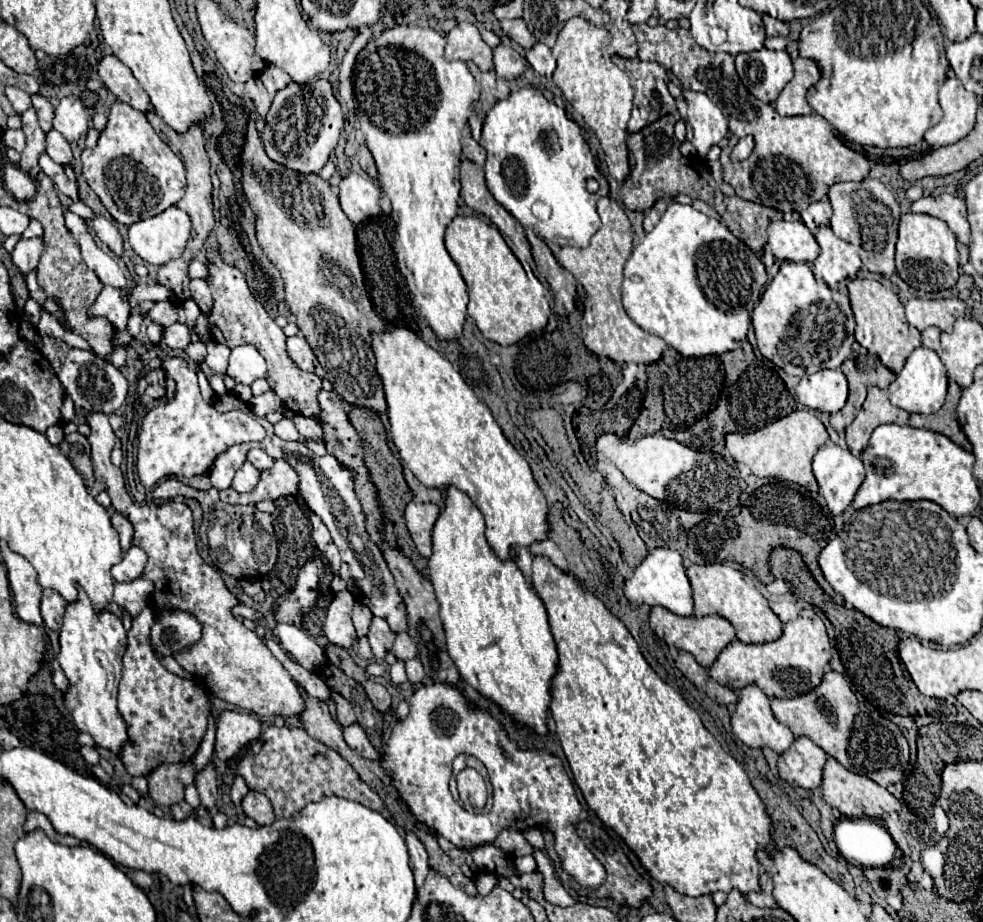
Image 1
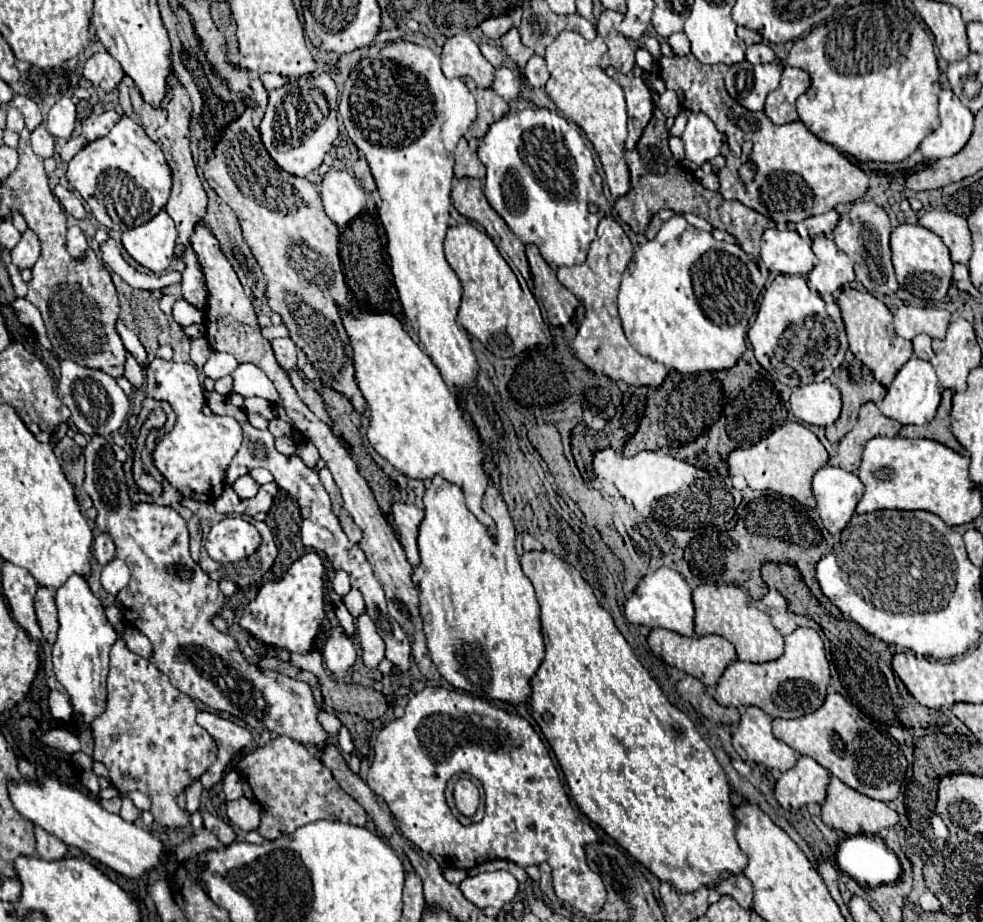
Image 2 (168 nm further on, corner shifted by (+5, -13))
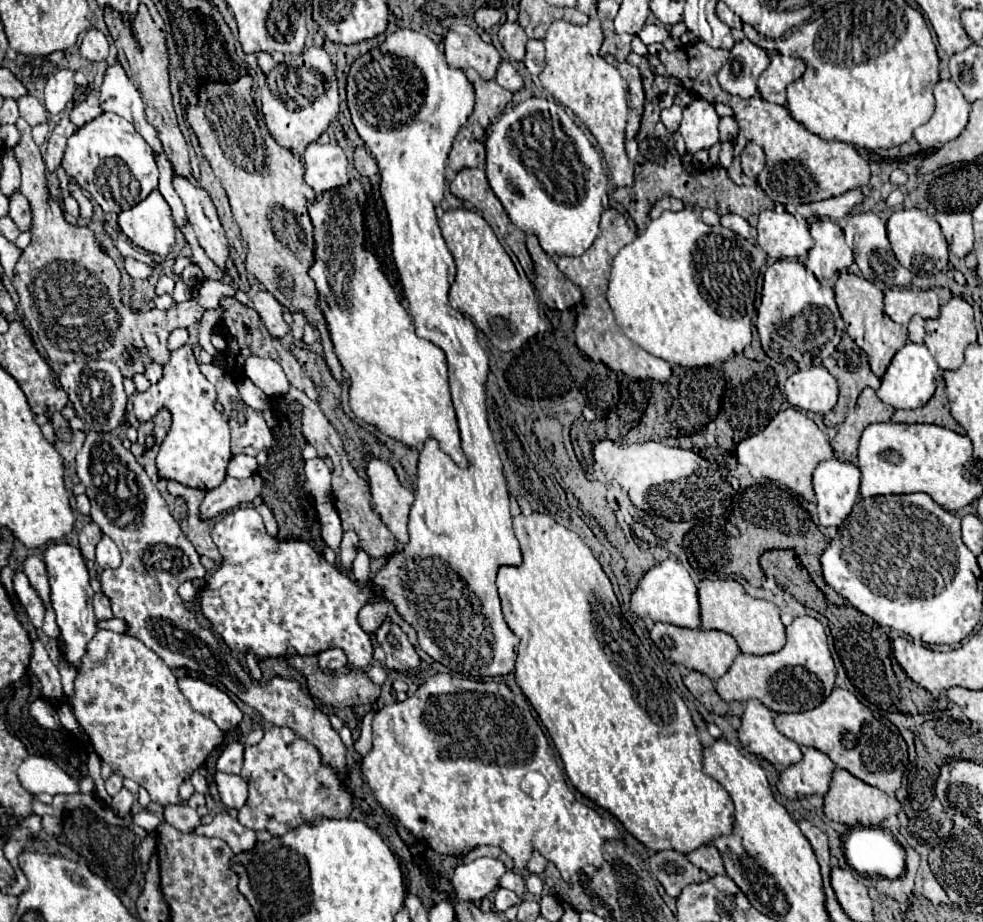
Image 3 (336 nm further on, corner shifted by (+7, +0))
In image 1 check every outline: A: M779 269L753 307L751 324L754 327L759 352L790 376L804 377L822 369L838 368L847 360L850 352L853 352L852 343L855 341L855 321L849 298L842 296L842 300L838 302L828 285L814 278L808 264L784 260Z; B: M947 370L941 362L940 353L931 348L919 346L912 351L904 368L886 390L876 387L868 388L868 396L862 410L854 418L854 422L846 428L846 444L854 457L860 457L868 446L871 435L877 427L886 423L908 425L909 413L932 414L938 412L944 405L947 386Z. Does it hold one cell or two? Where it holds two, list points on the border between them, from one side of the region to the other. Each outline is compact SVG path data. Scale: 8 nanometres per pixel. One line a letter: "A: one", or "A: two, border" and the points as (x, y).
A: one
B: two, border (885, 390), (887, 398), (892, 403), (909, 412)

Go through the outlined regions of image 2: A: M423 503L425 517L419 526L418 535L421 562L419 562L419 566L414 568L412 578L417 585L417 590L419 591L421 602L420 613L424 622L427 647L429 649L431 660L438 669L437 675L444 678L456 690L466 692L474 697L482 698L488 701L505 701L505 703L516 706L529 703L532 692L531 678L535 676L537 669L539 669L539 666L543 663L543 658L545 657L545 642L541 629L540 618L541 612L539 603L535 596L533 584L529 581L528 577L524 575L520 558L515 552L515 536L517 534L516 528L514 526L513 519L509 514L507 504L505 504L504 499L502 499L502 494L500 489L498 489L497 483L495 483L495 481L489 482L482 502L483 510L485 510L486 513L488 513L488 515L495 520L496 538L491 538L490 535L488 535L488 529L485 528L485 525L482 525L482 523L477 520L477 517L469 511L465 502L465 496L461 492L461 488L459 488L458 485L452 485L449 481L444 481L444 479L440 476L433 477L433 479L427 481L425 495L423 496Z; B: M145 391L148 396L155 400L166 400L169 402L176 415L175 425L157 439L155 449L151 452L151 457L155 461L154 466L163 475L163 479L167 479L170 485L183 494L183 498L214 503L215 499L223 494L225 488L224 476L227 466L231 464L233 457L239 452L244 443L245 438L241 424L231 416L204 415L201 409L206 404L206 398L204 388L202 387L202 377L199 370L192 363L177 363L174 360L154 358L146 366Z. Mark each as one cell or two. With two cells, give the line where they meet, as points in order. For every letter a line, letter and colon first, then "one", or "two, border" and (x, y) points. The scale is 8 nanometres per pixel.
A: one
B: one

